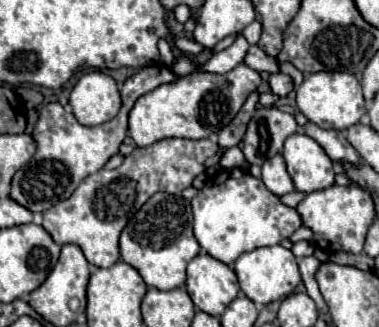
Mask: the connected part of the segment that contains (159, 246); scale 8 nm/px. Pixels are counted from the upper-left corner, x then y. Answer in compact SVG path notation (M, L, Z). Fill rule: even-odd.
M157 192L129 220L121 232L121 256L131 264L147 286L173 290L185 284L185 266L199 254L199 242L193 236L193 214L183 196Z

